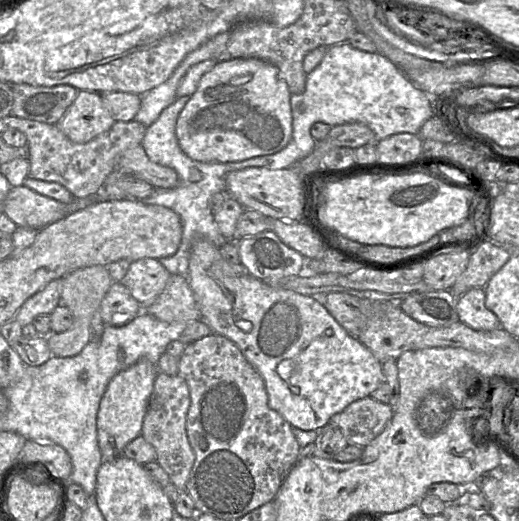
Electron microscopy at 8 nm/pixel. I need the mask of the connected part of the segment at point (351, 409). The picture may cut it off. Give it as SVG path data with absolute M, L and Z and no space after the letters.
M367 396L333 415L329 424L335 424L341 429L348 445L366 447L384 430L392 416L389 403Z

